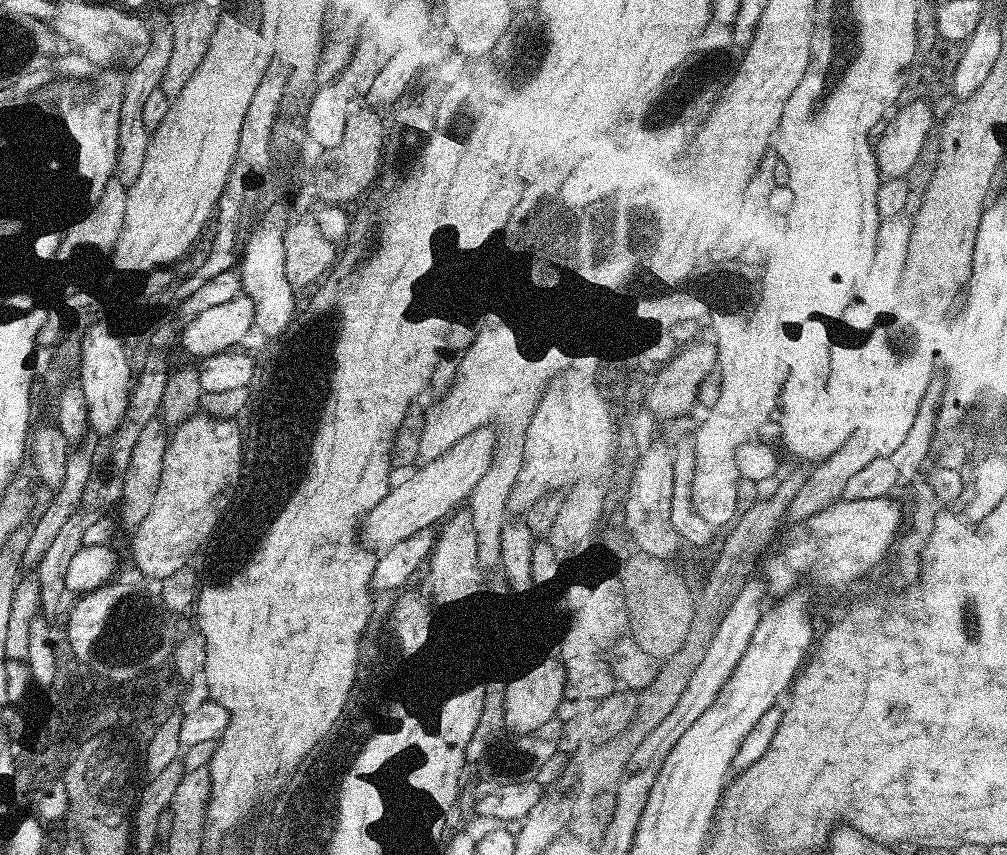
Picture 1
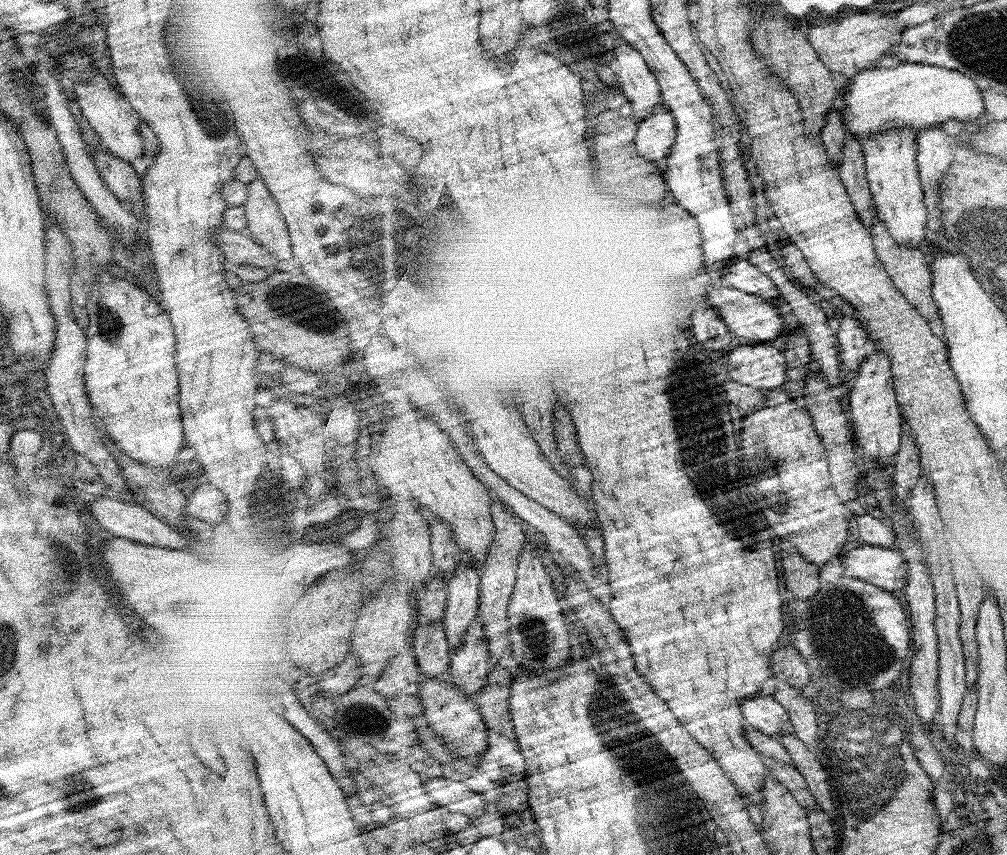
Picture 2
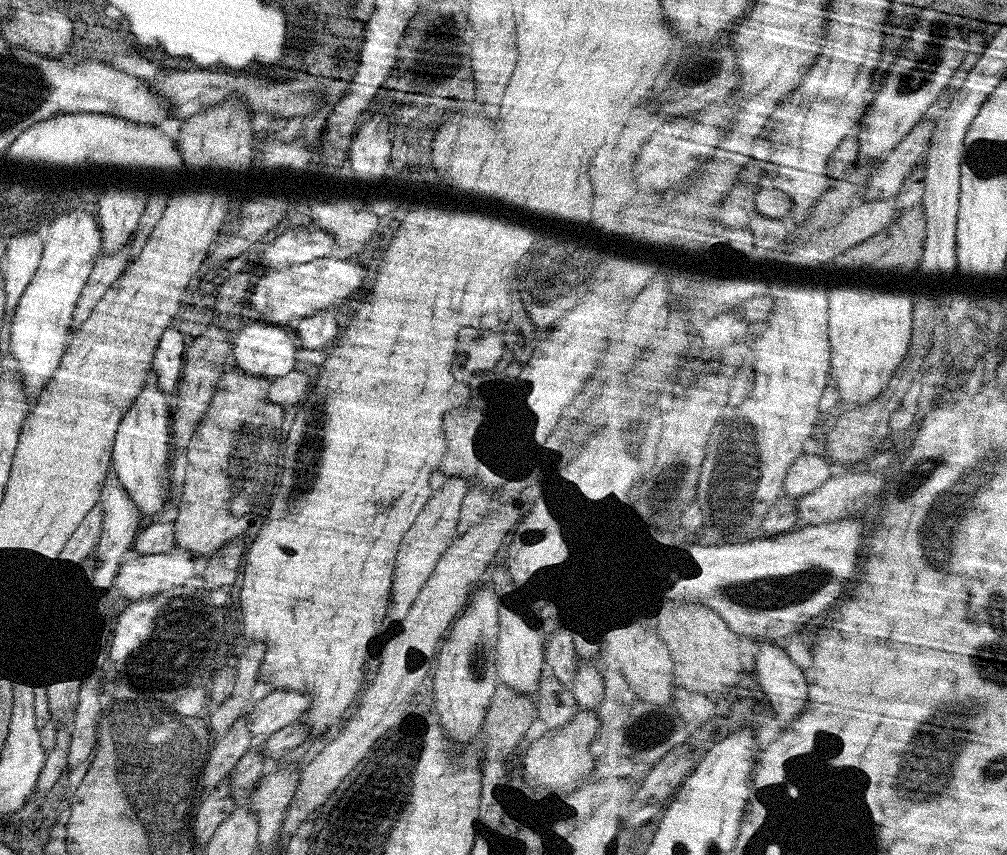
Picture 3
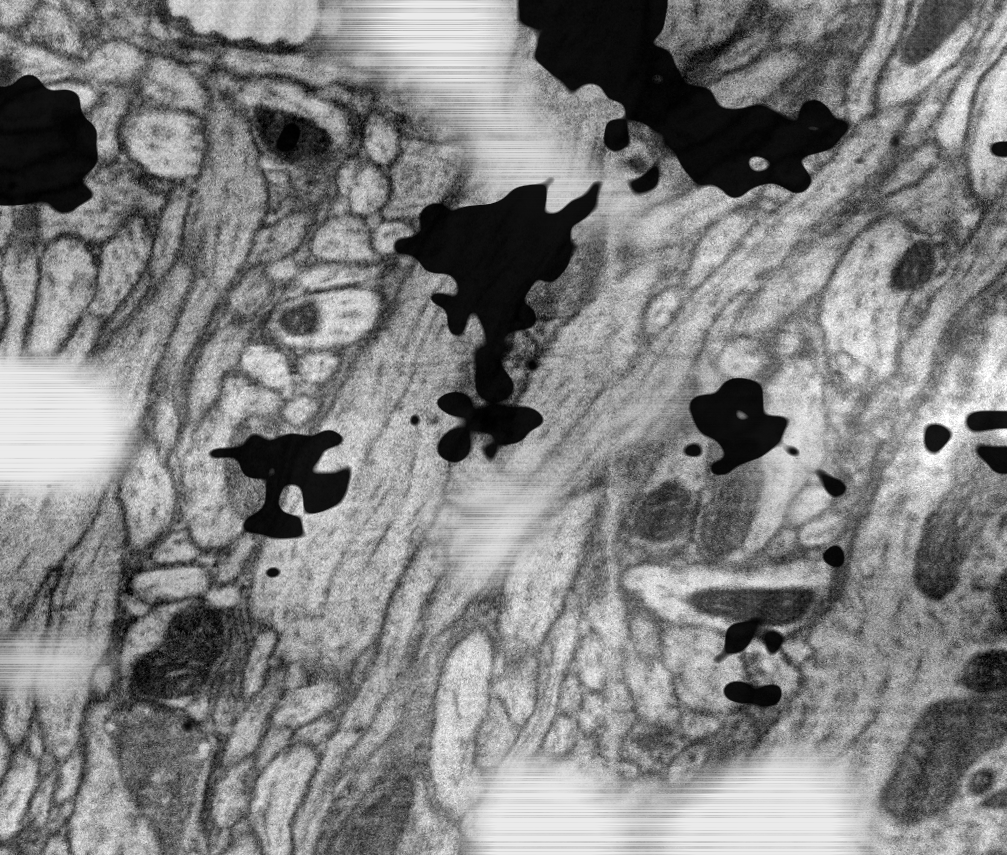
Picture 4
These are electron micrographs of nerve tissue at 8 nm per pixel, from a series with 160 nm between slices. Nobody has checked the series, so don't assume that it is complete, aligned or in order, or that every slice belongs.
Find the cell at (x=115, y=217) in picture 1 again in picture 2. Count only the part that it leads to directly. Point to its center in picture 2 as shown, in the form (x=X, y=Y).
(x=909, y=267)

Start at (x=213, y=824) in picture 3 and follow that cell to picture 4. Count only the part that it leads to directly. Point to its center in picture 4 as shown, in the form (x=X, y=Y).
(x=229, y=798)

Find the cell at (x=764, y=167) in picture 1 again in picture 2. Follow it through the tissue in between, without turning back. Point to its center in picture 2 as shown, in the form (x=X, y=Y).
(x=263, y=223)

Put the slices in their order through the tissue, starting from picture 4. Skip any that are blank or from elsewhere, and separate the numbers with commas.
4, 3, 2, 1

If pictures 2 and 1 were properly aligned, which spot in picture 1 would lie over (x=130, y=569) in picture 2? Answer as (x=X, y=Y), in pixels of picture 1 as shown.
(x=843, y=535)

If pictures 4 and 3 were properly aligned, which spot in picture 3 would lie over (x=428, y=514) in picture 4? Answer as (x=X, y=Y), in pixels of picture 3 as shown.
(x=430, y=500)

